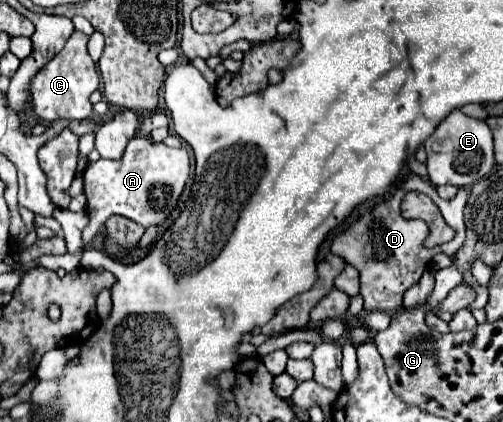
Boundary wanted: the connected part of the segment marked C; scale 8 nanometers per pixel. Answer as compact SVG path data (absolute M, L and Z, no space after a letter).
M73 31L67 39L63 51L59 51L33 79L31 79L31 107L41 117L43 123L53 119L75 119L83 121L91 115L93 107L89 95L99 89L99 73L95 61L87 53L89 37L85 33Z

